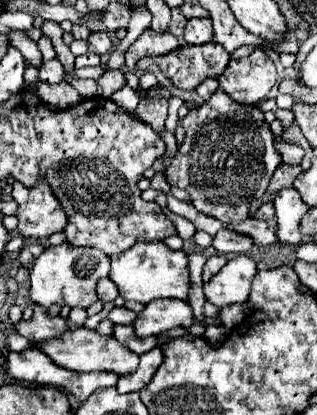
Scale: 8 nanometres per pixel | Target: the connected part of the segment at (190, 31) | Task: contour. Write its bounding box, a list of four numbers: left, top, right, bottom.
[184,18,212,44]

